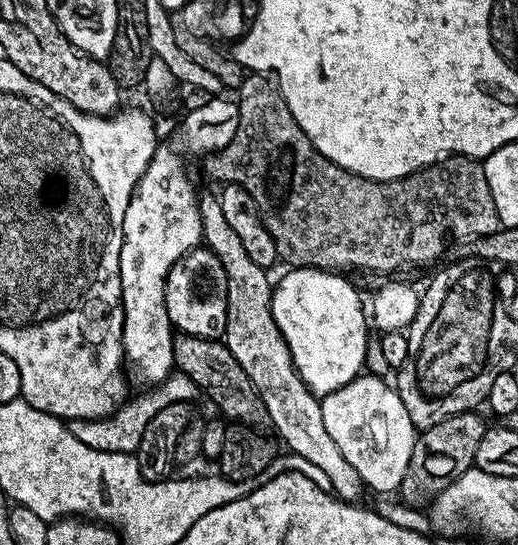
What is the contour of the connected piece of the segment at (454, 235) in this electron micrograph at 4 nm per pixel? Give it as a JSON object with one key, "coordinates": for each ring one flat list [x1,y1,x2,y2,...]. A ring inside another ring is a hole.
{"coordinates":[[247,74,243,78,242,86,237,88,236,95,238,95,236,96,238,105,236,133,232,137,232,141,228,141,228,145,224,149,205,156,206,171,218,182,218,185,235,183,244,189,248,189,252,201,258,207,262,223,266,226,266,232,272,237,272,241,276,241,276,253,283,264,286,262,286,265,291,268,315,267,318,270,339,273,345,272,345,267,351,267,354,271,362,271,361,273,391,273,390,271,398,271,401,267,410,267,413,263,435,262,434,264,437,264,439,262,437,259,446,251,446,243,452,242,453,239,469,241,498,231,500,224,496,213,496,201,492,201,492,189,488,189,488,177,484,177,484,169,479,160,470,159,466,155,449,155,447,159,433,163,431,167,423,167,421,171,412,173,403,179,372,181,351,171,340,169,340,165,328,161,328,157,324,157,324,153,320,153,316,149,316,145,312,145,312,141,308,141,304,129,300,129,300,125,296,125,296,121,284,101,284,97,280,93,277,82,269,74]]}

